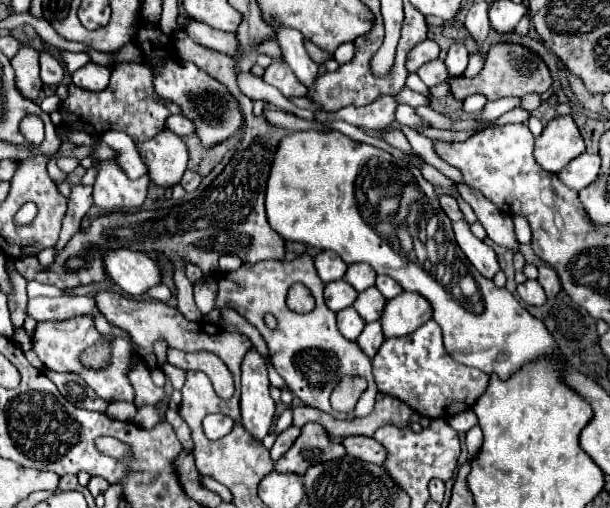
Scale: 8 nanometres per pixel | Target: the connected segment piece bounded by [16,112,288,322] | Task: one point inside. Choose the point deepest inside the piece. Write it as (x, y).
(228, 217)

